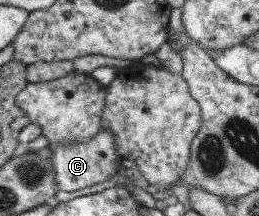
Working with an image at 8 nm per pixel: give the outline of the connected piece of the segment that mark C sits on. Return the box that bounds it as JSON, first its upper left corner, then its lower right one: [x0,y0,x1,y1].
[53,129,122,192]

